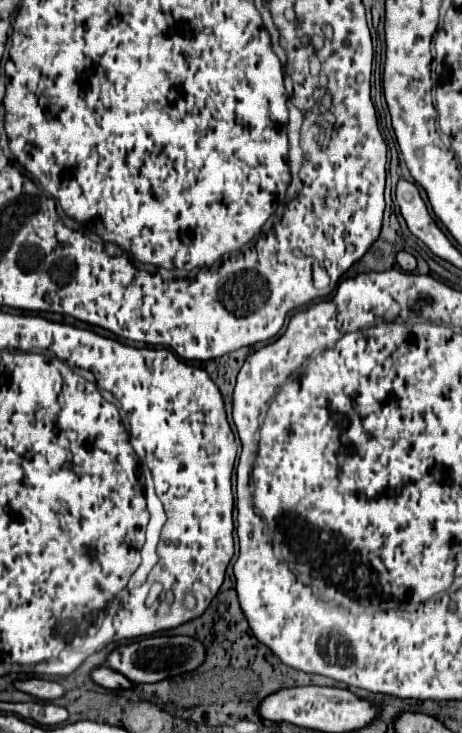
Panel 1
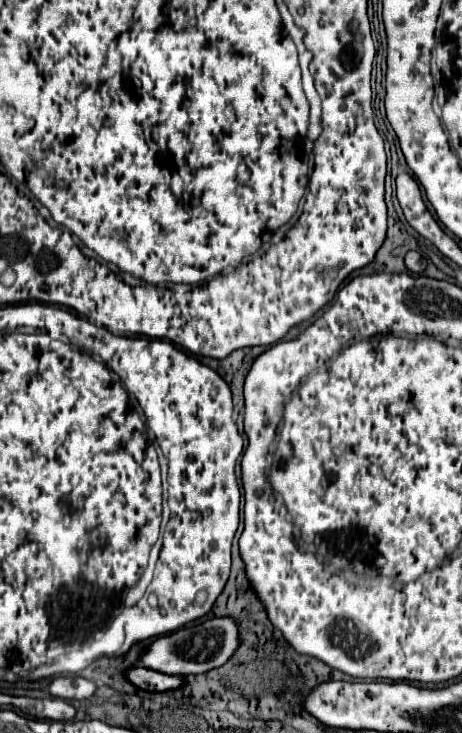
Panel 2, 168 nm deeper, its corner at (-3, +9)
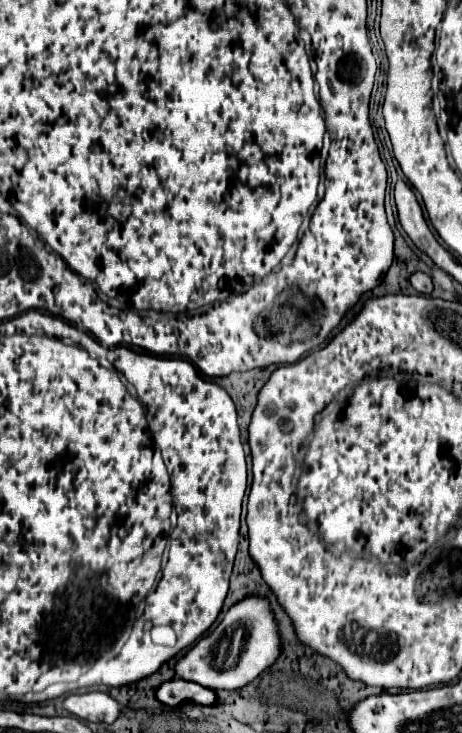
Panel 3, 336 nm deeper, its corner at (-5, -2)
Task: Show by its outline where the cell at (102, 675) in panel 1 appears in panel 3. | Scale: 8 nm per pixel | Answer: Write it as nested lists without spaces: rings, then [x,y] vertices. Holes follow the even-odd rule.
[[[181,678],[161,684],[157,690],[157,698],[167,706],[179,706],[183,702],[195,702],[201,706],[217,704],[217,694],[213,690],[201,688],[199,684],[193,684],[193,682],[185,682]]]

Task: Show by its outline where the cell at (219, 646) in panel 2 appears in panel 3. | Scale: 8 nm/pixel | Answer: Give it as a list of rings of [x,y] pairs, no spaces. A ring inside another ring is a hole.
[[[245,596],[243,600],[235,602],[223,622],[209,634],[209,636],[203,636],[177,664],[175,672],[179,678],[183,680],[189,680],[189,682],[195,682],[195,684],[201,684],[205,688],[211,688],[211,690],[237,690],[237,688],[243,688],[247,686],[249,682],[253,682],[263,670],[271,668],[277,658],[281,654],[281,636],[279,636],[279,626],[275,622],[275,614],[271,610],[271,604],[267,598],[263,596]]]

